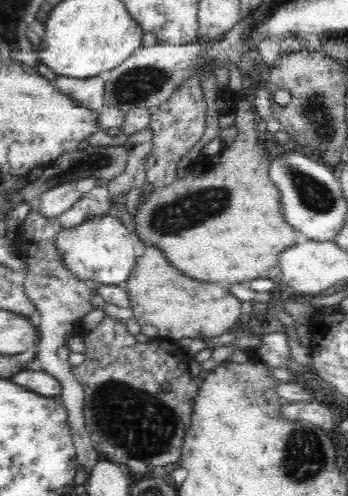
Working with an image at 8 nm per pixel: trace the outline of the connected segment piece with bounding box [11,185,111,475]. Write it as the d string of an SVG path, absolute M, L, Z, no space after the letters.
M98 186L84 194L82 200L78 200L72 208L52 218L44 217L36 208L36 204L32 204L27 216L21 220L18 232L15 236L11 235L15 254L23 263L23 267L17 269L21 269L22 276L24 276L25 294L30 298L35 310L41 314L39 342L35 350L36 356L43 364L43 370L58 379L62 385L62 392L59 393L58 398L60 398L68 414L68 424L72 429L71 435L76 449L75 458L79 465L87 470L88 475L89 470L99 461L99 452L94 448L89 432L85 427L83 388L71 373L73 367L68 362L68 356L72 352L69 344L70 338L80 333L78 327L82 318L95 310L92 305L92 298L98 295L96 292L98 284L81 280L71 273L67 268L66 261L64 261L64 253L56 245L56 236L62 230L72 230L72 228L78 228L88 220L110 214L109 198L107 187Z

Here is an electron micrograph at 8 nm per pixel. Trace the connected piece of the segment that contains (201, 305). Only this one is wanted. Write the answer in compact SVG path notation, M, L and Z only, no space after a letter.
M146 246L144 253L137 257L135 268L130 274L131 280L125 282L127 292L131 297L131 307L134 317L139 324L154 324L160 332L159 338L171 342L183 343L193 338L207 338L219 336L228 331L244 317L241 302L226 286L218 283L201 282L200 280L184 276L178 268L172 268L166 255L158 247Z

